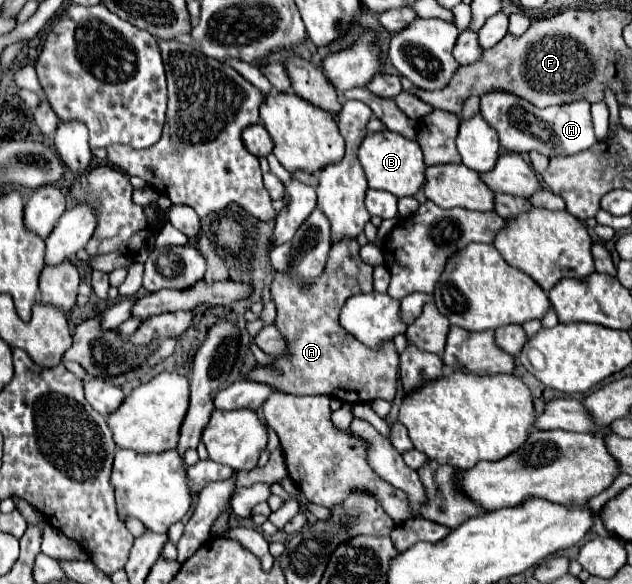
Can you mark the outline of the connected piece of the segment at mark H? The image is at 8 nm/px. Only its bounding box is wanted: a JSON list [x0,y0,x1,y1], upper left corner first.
[480,93,598,157]

